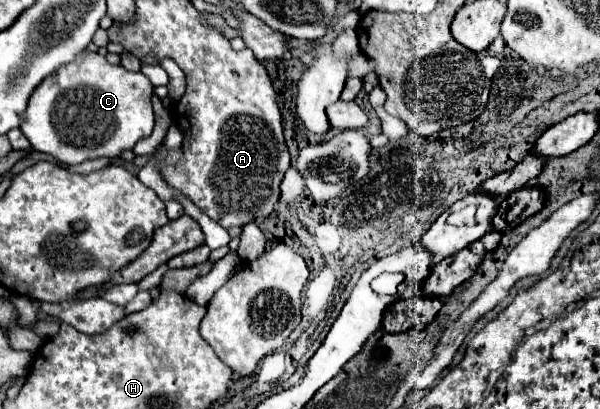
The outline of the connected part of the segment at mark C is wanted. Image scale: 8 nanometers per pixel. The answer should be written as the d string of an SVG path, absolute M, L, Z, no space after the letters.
M80 52L76 60L68 62L46 78L30 96L28 108L22 114L20 130L30 140L36 152L46 152L66 164L82 164L92 158L118 158L124 150L132 150L140 138L148 138L154 130L152 84L142 72L128 72L124 66L114 66L98 52Z

